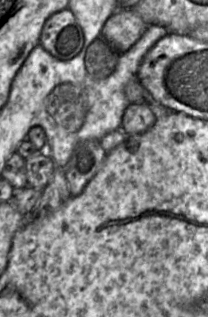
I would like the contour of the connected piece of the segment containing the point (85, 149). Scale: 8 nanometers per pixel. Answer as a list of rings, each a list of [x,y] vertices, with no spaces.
[[[85,139],[79,141],[64,167],[72,196],[80,195],[87,184],[101,170],[107,157],[106,151],[98,140]]]

